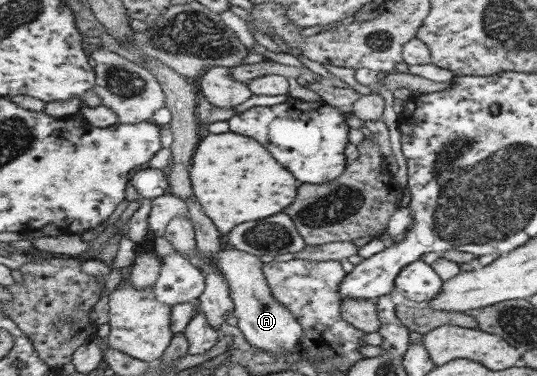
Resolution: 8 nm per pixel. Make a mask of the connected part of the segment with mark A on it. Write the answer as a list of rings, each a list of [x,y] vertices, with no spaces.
[[[224,242],[223,251],[219,253],[219,261],[216,265],[229,282],[236,305],[233,315],[238,319],[237,327],[243,331],[249,343],[265,351],[277,352],[277,356],[284,354],[285,351],[293,351],[295,345],[298,345],[306,334],[306,330],[297,321],[297,317],[289,311],[290,309],[273,295],[261,259],[257,255],[227,246]]]

